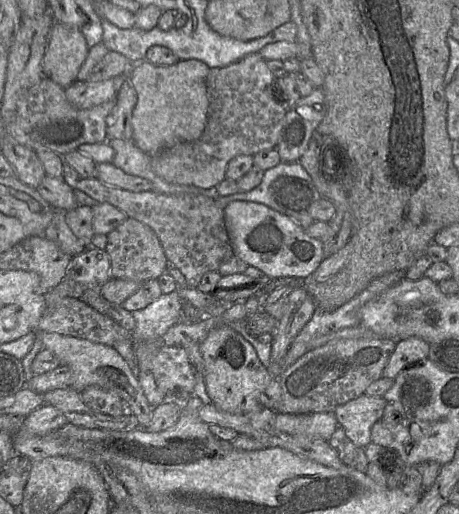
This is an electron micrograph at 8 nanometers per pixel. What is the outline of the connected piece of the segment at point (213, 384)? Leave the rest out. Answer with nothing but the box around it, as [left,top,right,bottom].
[200,324,273,414]

